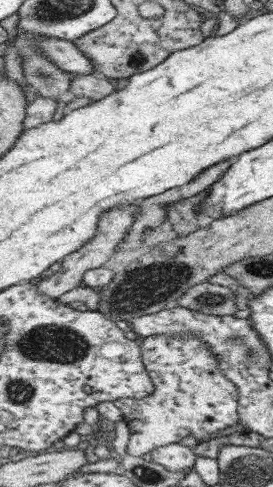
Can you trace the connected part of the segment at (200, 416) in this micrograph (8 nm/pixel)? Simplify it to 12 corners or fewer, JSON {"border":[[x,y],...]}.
{"border":[[201,335],[146,337],[156,390],[115,401],[126,454],[240,423],[240,388]]}

